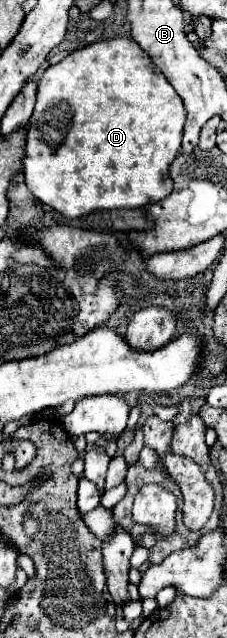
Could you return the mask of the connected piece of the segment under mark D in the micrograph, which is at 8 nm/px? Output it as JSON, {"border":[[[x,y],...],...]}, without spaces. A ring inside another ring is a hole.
{"border":[[[110,38],[102,42],[88,44],[84,48],[78,48],[70,52],[60,64],[50,66],[44,70],[40,82],[38,82],[38,94],[36,94],[36,106],[28,128],[28,144],[26,144],[26,156],[24,156],[24,178],[28,190],[46,206],[58,210],[60,214],[68,218],[80,218],[94,210],[112,210],[112,208],[142,208],[146,204],[158,202],[166,198],[172,192],[172,180],[168,178],[168,168],[172,160],[176,158],[180,144],[182,144],[182,128],[186,122],[186,110],[182,104],[182,98],[176,94],[176,90],[166,82],[164,74],[152,66],[152,60],[148,54],[132,40],[132,38]]]}

